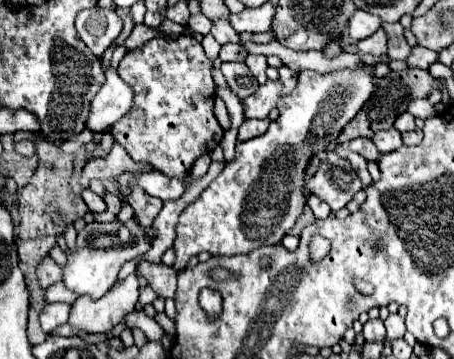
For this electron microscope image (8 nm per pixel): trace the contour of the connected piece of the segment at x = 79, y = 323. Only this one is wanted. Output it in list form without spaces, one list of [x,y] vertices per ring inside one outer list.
[[[128,275],[122,283],[116,283],[102,299],[78,297],[72,303],[68,323],[84,333],[108,333],[118,321],[132,313],[138,303],[138,279]]]

